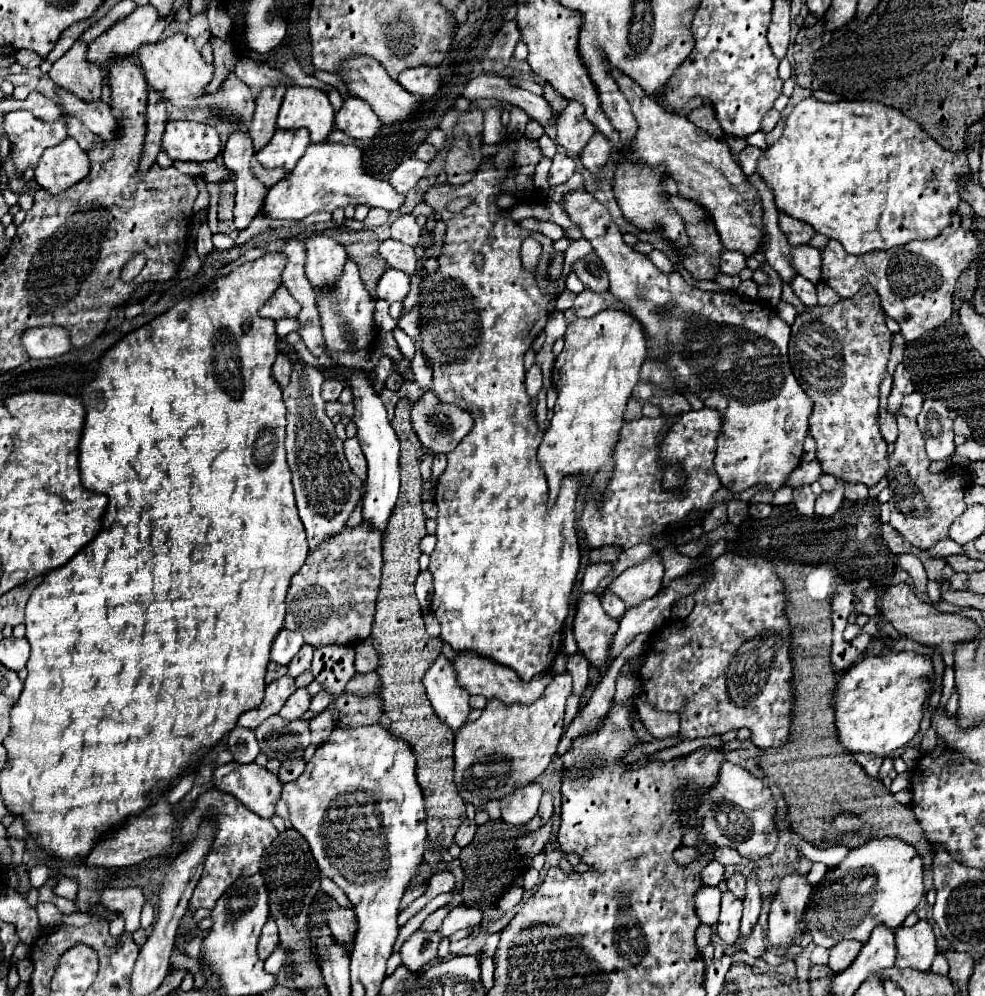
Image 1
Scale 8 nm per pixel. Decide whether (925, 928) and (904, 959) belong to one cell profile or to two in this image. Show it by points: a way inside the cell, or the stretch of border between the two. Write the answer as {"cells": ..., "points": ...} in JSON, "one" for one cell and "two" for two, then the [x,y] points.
{"cells":"one","points":[[921,956]]}

